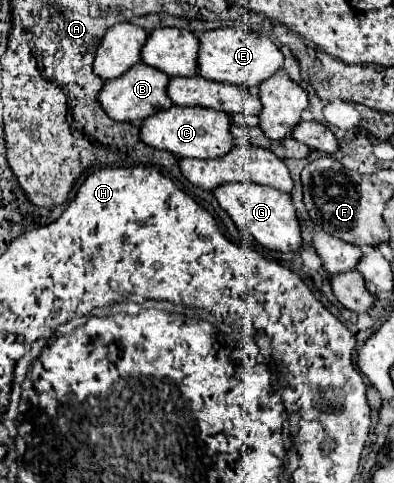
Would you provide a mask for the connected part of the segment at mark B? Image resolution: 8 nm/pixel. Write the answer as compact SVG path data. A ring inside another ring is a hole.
M140 61L134 67L130 67L124 75L104 81L104 85L98 93L98 103L102 105L102 109L106 111L106 115L110 119L142 125L144 117L156 113L158 109L168 109L172 105L172 101L166 95L166 83L168 83L168 77L162 71L152 69L150 65Z

